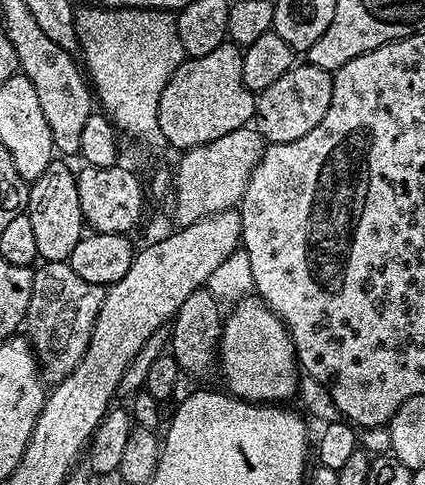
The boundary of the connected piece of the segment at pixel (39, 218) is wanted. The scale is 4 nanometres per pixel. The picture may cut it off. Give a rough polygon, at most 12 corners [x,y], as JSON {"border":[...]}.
{"border":[[54,159],[31,182],[37,258],[67,261],[85,236],[76,173]]}

